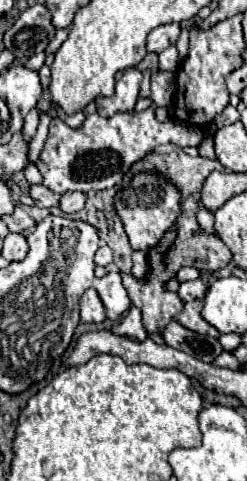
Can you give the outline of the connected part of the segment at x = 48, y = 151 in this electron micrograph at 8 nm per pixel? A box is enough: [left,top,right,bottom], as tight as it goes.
[36,109,202,195]

